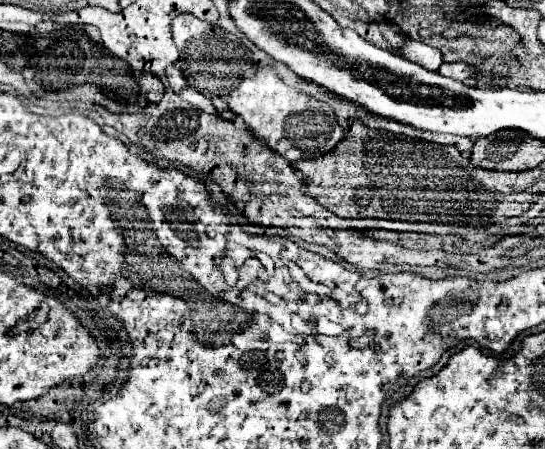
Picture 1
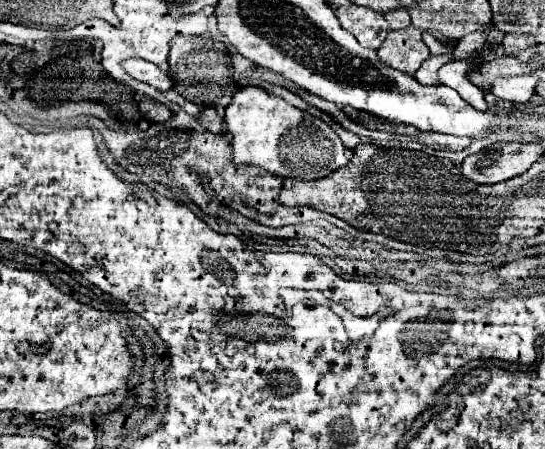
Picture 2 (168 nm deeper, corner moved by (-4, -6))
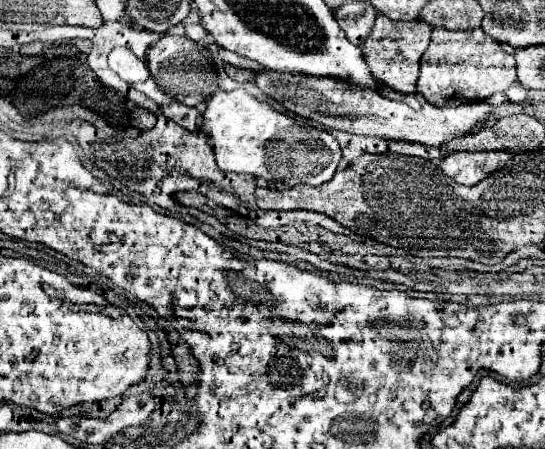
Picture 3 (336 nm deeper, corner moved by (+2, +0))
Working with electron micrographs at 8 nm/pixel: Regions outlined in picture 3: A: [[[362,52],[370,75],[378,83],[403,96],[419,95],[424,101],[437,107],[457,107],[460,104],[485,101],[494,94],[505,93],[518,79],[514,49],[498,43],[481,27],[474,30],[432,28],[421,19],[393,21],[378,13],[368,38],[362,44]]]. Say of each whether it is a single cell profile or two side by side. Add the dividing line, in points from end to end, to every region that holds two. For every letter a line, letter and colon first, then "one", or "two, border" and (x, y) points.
A: two, border (432, 28), (428, 46), (423, 51), (419, 61), (419, 75), (416, 84), (419, 94)

